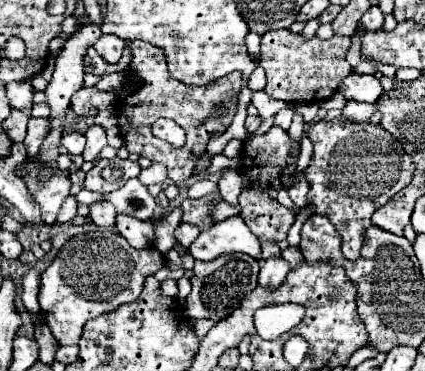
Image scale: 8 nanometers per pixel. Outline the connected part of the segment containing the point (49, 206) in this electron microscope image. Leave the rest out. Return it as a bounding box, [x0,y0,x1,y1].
[17,163,71,225]

